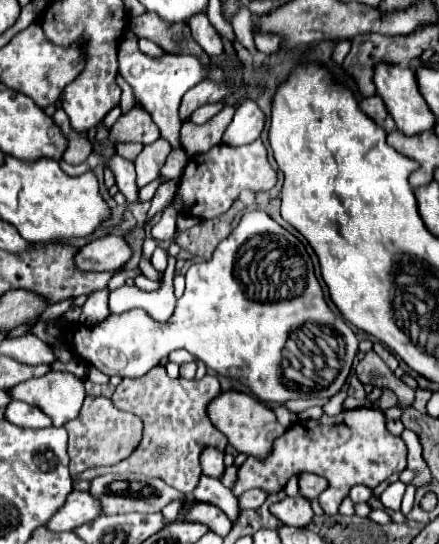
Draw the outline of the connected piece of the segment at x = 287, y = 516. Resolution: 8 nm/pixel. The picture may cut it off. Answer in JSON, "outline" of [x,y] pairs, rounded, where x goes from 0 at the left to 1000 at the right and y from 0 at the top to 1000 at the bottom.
{"outline":[[[651,912],[647,919],[629,923],[615,930],[615,941],[651,967],[674,967],[674,971],[692,971],[706,963],[715,941],[706,934],[706,923],[692,915],[692,912],[674,912],[674,915],[661,915]]]}

